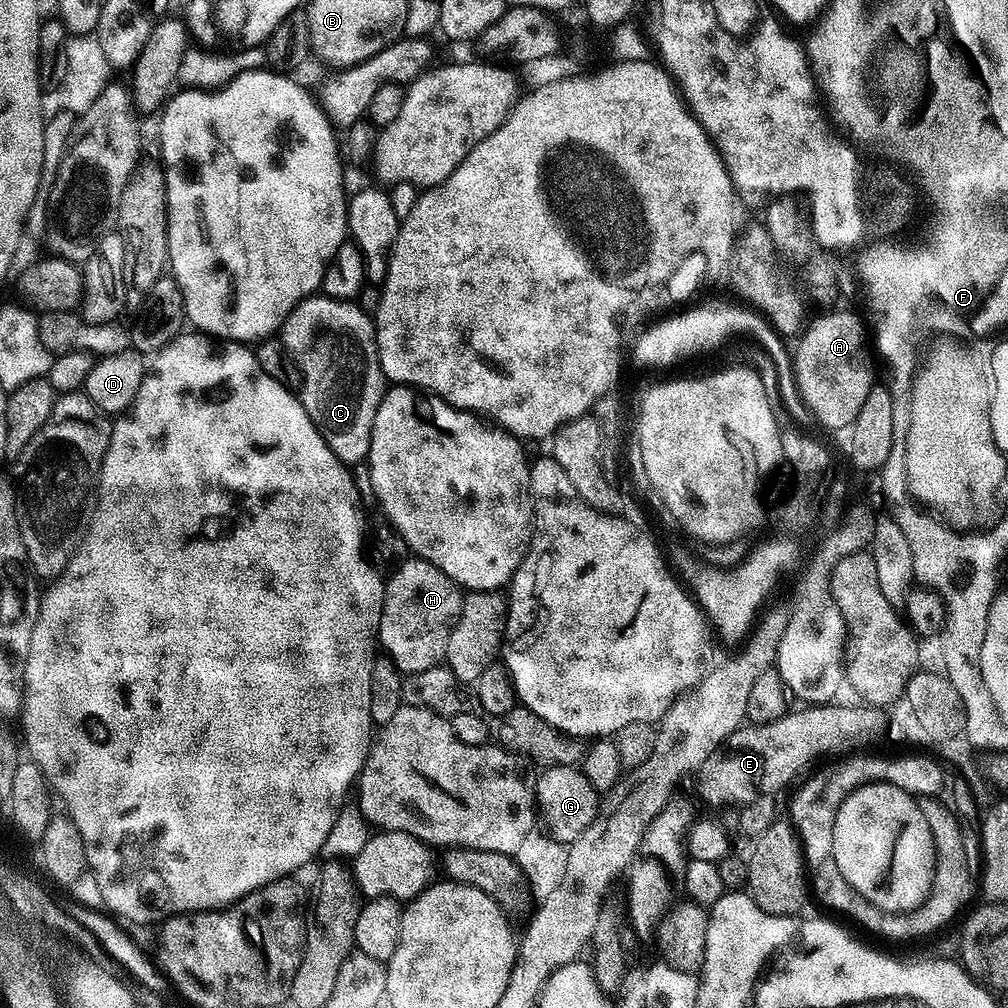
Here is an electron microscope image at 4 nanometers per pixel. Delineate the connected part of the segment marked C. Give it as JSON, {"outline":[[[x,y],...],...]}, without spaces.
{"outline":[[[313,294],[307,296],[298,306],[294,306],[294,310],[284,319],[278,338],[287,346],[288,353],[292,356],[298,380],[300,376],[298,395],[302,406],[306,414],[310,414],[326,446],[330,446],[330,450],[334,450],[336,457],[346,465],[365,463],[374,430],[374,414],[378,414],[378,406],[386,391],[386,379],[379,364],[373,317],[365,312],[359,303]]]}

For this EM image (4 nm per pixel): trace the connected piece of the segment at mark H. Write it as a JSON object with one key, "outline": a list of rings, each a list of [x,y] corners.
{"outline":[[[406,558],[391,572],[392,577],[384,581],[379,647],[401,674],[435,668],[444,660],[448,639],[460,617],[462,589],[438,566],[419,558]]]}

